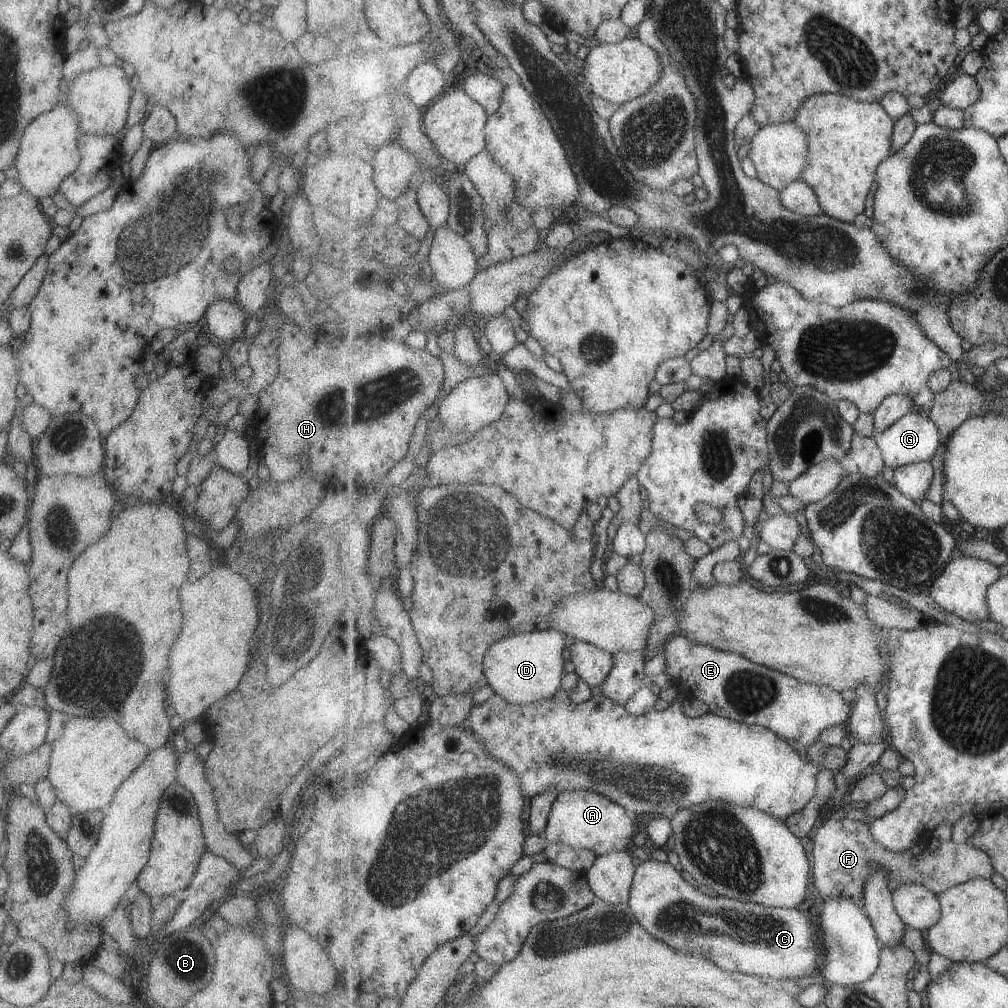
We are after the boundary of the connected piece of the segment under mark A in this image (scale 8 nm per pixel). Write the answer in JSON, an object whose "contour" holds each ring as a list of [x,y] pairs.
{"contour":[[[577,789],[561,793],[552,806],[545,830],[551,843],[561,843],[593,851],[597,856],[629,850],[635,834],[634,813],[604,794]]]}

